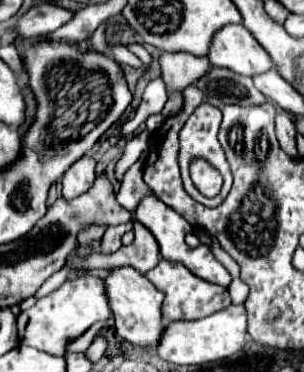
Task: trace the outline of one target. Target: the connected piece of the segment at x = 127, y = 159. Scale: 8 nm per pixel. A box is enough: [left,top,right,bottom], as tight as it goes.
[116,130,150,180]

